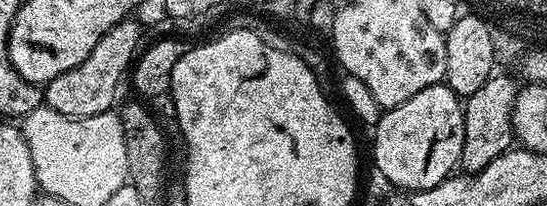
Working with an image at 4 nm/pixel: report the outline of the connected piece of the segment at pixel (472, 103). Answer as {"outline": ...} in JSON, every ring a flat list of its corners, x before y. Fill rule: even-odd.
{"outline":[[495,74,476,90,476,94,465,97,462,113,464,114,464,150,460,168,463,173,473,174,484,170,488,162,500,158,500,154,511,151,515,143,512,126,512,110,518,97,519,81,510,76]]}

